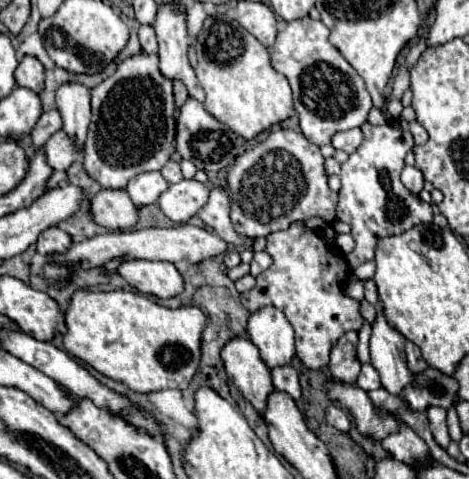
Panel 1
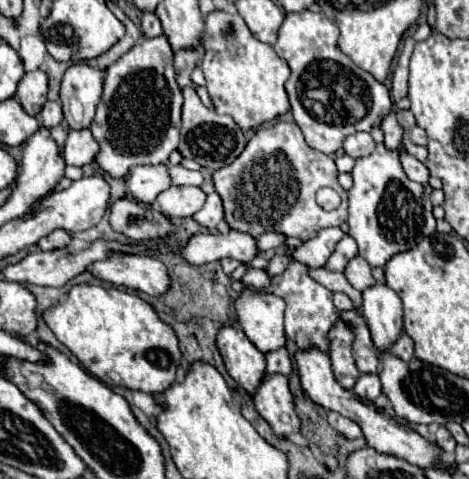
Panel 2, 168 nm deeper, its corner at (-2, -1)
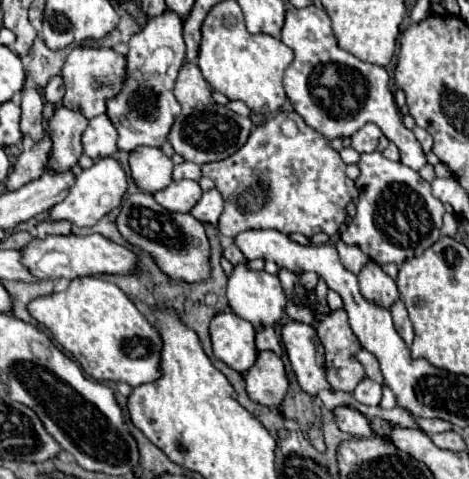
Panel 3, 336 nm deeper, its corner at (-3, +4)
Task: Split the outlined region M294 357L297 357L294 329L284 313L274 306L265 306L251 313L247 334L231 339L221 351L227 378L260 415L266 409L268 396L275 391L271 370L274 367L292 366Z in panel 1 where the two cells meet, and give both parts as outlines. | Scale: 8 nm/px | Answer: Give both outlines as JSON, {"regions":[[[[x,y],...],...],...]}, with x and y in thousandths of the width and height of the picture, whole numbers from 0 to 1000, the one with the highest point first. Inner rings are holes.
{"regions":[[[[565,639],[535,653],[525,699],[576,772],[623,764],[623,752],[633,745],[627,687],[606,653],[584,639]]],[[[531,701],[486,712],[471,733],[484,789],[537,850],[561,866],[571,827],[586,816],[578,772],[554,747],[554,735]]]]}

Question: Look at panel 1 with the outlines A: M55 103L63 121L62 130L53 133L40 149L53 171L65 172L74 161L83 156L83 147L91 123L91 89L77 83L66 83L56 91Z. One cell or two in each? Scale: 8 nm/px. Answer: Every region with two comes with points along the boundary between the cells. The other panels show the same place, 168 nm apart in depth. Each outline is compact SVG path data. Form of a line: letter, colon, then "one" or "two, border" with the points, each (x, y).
A: two, border (63, 129), (66, 135), (82, 150)

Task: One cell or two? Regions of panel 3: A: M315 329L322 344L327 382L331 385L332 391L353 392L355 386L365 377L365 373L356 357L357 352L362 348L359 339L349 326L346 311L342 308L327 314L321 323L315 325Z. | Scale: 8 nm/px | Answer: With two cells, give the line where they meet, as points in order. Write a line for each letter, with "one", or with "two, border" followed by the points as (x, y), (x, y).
A: one

